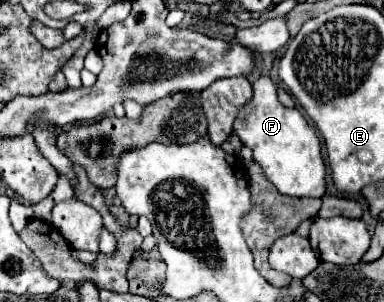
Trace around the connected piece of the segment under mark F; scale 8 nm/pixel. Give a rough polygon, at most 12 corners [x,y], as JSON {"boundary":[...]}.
{"boundary":[[270,77],[252,83],[234,135],[276,189],[322,197],[320,139],[280,105]]}

